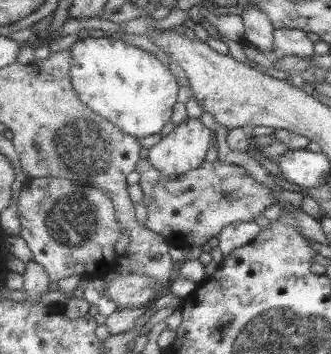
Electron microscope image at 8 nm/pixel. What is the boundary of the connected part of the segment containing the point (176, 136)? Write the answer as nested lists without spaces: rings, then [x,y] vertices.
[[[186,118],[149,149],[152,165],[168,178],[199,169],[214,145],[212,130],[200,118]]]

